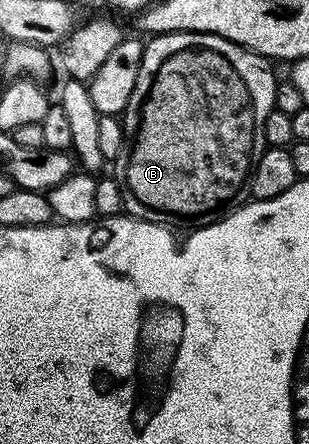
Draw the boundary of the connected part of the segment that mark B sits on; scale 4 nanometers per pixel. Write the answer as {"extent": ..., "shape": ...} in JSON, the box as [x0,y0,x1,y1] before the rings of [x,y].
{"extent":[122,33,278,231],"shape":[[[157,33],[147,38],[142,63],[138,71],[138,83],[134,83],[132,104],[126,110],[126,117],[130,122],[130,148],[126,153],[128,166],[124,169],[124,177],[122,176],[122,188],[123,212],[127,216],[137,217],[150,223],[167,225],[176,231],[181,231],[180,229],[191,231],[202,225],[210,225],[213,221],[220,220],[227,213],[245,204],[246,198],[249,196],[248,183],[252,179],[252,172],[266,148],[264,124],[267,116],[274,110],[276,103],[278,78],[272,74],[271,67],[273,66],[267,57],[253,53],[251,50],[216,34]]]}

